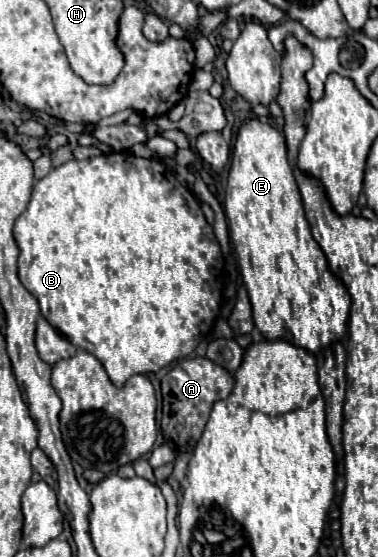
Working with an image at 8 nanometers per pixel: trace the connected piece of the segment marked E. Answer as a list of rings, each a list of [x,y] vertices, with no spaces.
[[[250,119],[238,129],[224,193],[224,213],[228,219],[230,243],[238,255],[242,279],[254,309],[254,325],[258,331],[270,341],[286,339],[312,353],[320,353],[330,343],[342,339],[350,313],[350,295],[346,287],[342,287],[342,281],[330,271],[324,251],[310,233],[292,165],[286,157],[284,135],[274,125]]]

